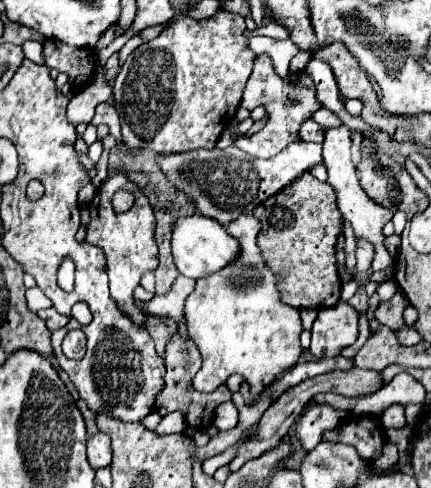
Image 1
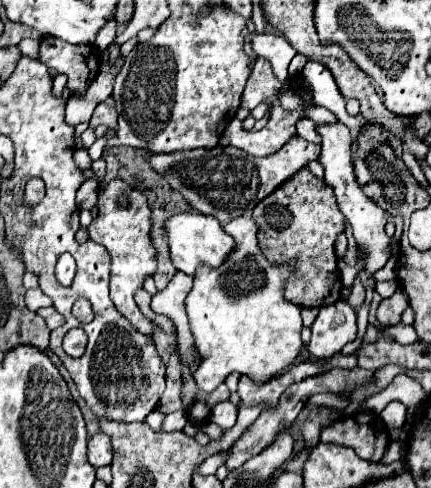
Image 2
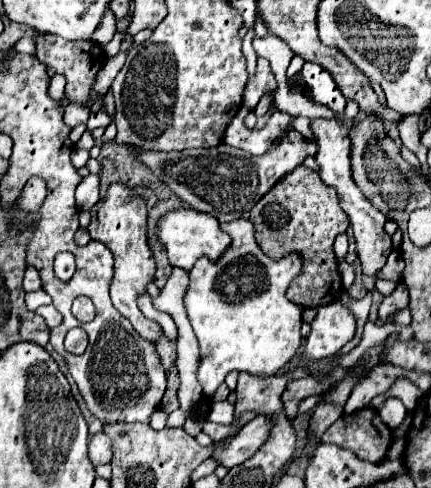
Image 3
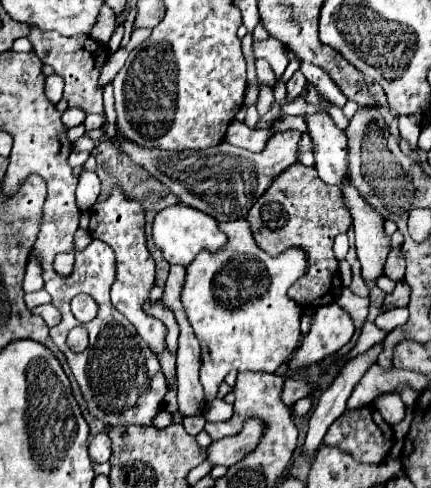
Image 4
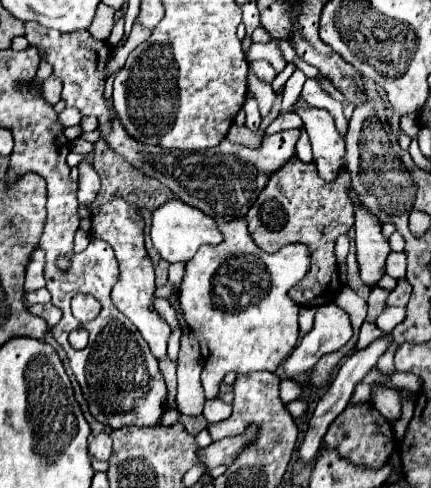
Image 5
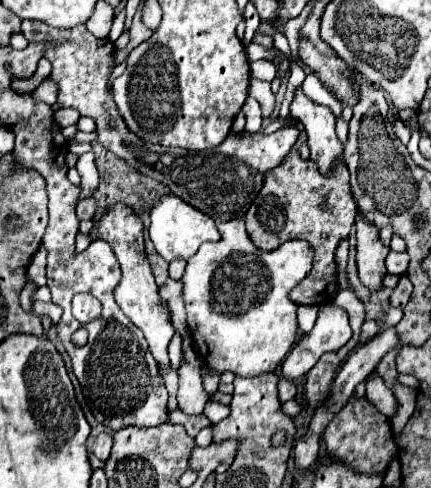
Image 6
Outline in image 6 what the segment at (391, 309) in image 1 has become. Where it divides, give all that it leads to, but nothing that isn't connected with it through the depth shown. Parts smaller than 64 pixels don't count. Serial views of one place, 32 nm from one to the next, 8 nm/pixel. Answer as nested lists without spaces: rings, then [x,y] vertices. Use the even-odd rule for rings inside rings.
[[[402,276],[398,286],[390,294],[390,306],[406,306],[410,294],[412,294],[412,284],[406,282],[406,276]]]

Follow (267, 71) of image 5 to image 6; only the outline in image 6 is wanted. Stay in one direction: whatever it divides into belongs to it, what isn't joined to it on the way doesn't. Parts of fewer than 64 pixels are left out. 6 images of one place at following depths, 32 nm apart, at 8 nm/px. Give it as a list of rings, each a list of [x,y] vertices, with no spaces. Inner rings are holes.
[[[264,60],[252,62],[250,72],[252,72],[252,76],[256,76],[260,80],[268,80],[268,82],[274,80],[274,66],[270,62],[264,62]]]

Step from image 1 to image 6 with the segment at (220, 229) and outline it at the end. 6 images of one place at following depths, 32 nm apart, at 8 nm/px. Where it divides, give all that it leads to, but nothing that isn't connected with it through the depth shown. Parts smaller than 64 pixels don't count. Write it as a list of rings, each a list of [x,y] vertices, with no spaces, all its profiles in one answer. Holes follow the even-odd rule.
[[[164,196],[164,200],[160,200],[160,204],[156,204],[152,208],[150,218],[152,218],[150,238],[154,242],[154,248],[168,262],[176,260],[176,258],[188,260],[196,254],[200,244],[220,240],[220,232],[216,230],[214,220],[210,216],[206,216],[204,212],[200,212],[198,208],[192,208],[190,204],[184,204],[184,200],[176,198],[176,196]]]

